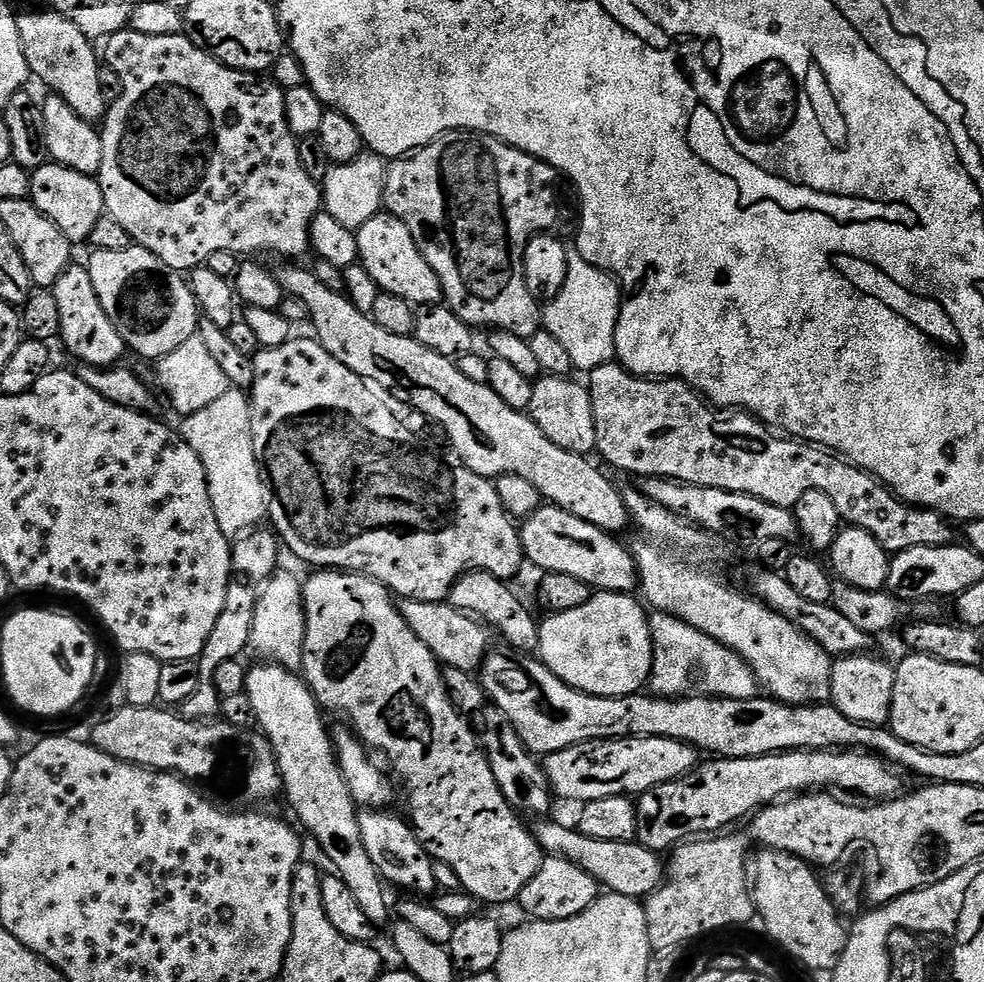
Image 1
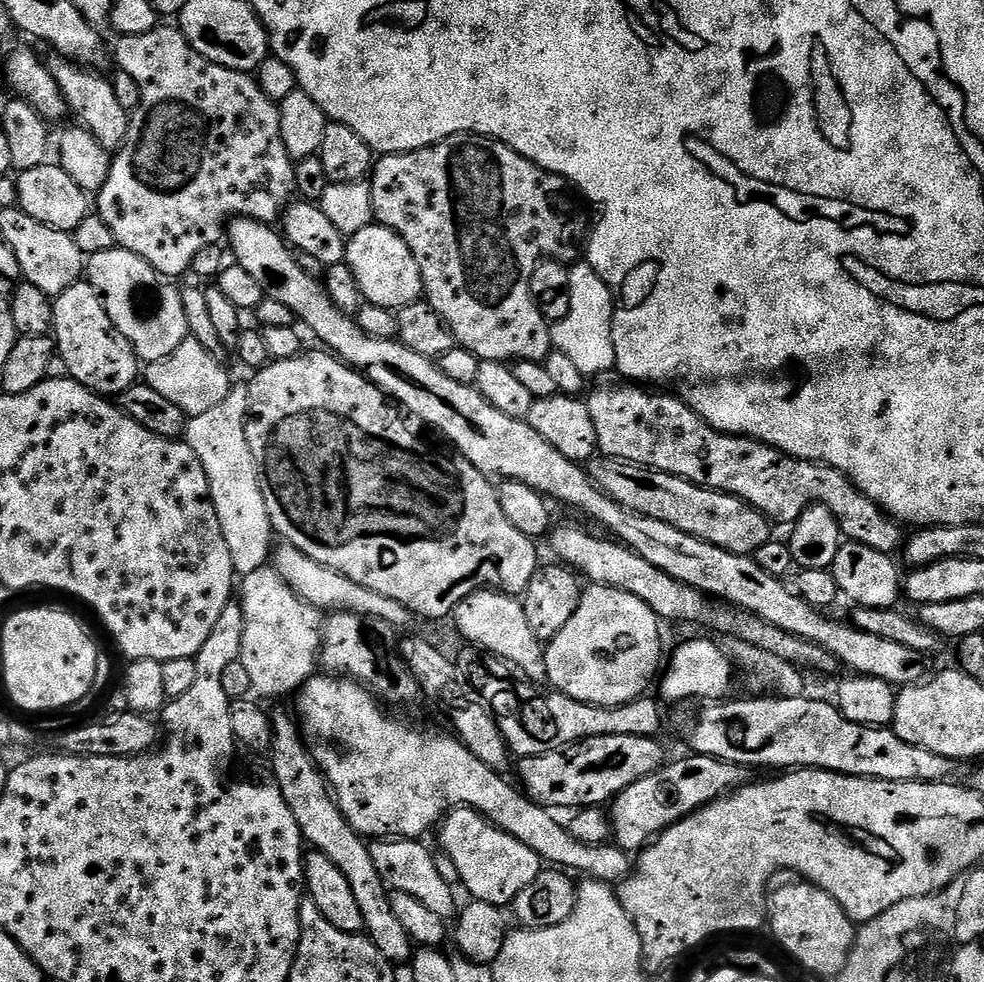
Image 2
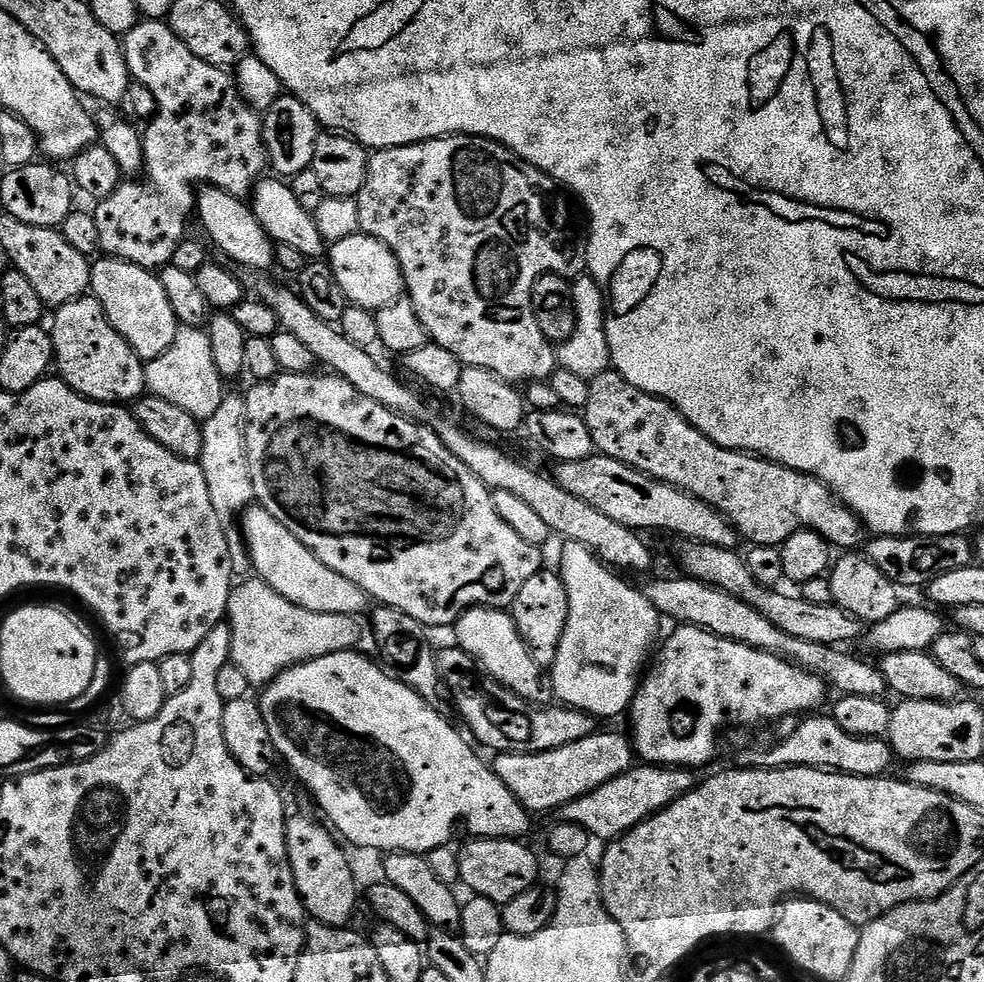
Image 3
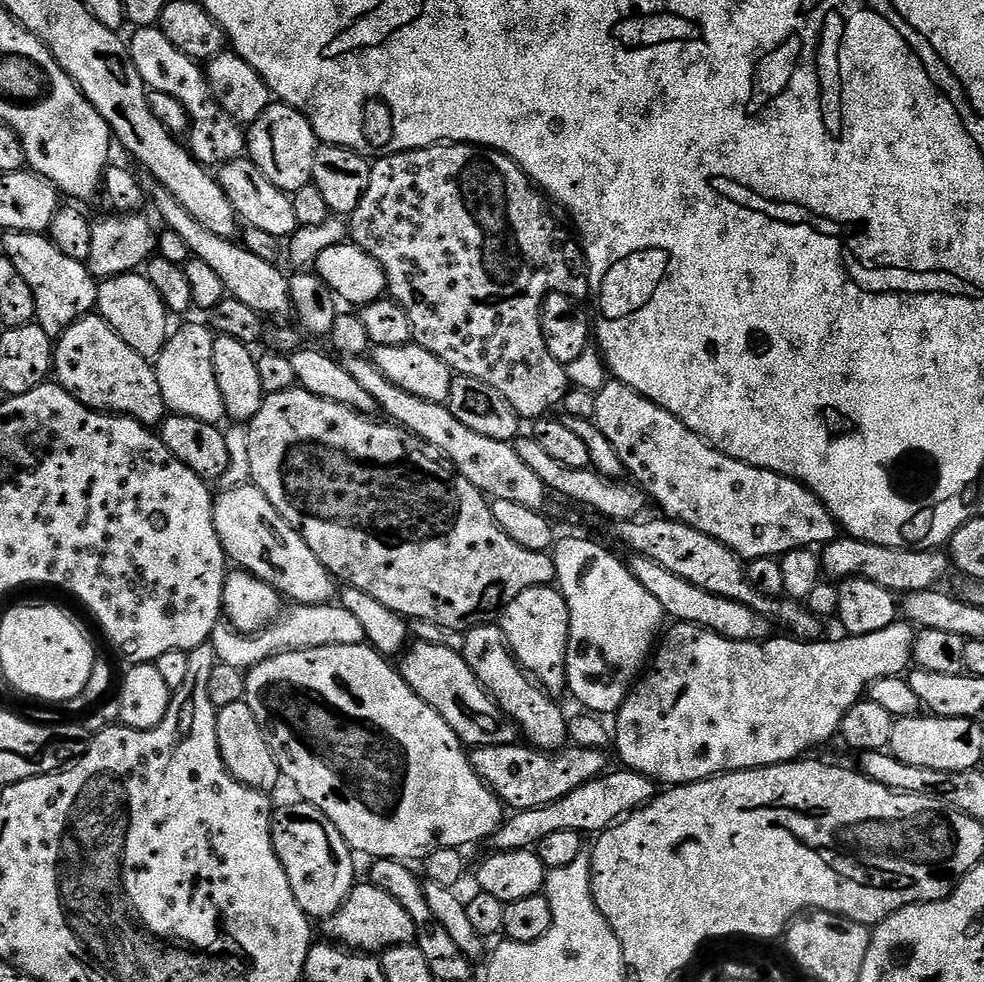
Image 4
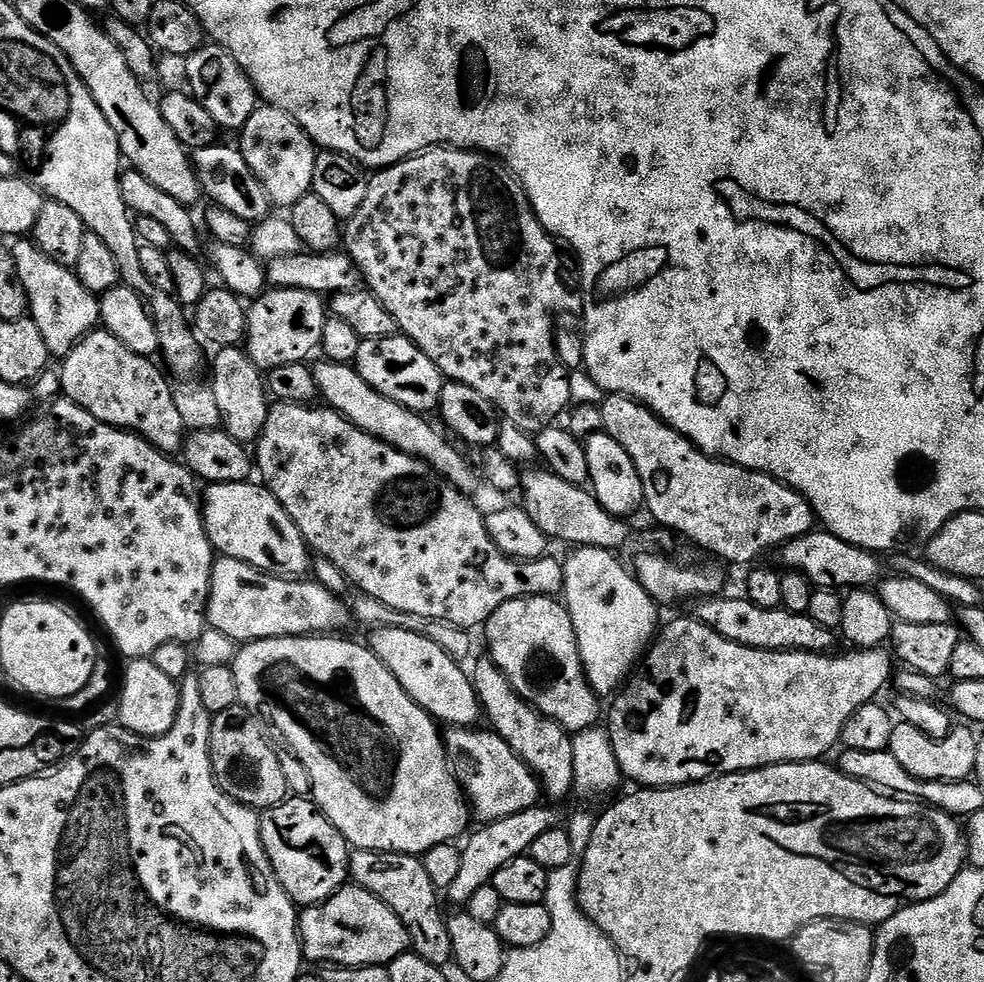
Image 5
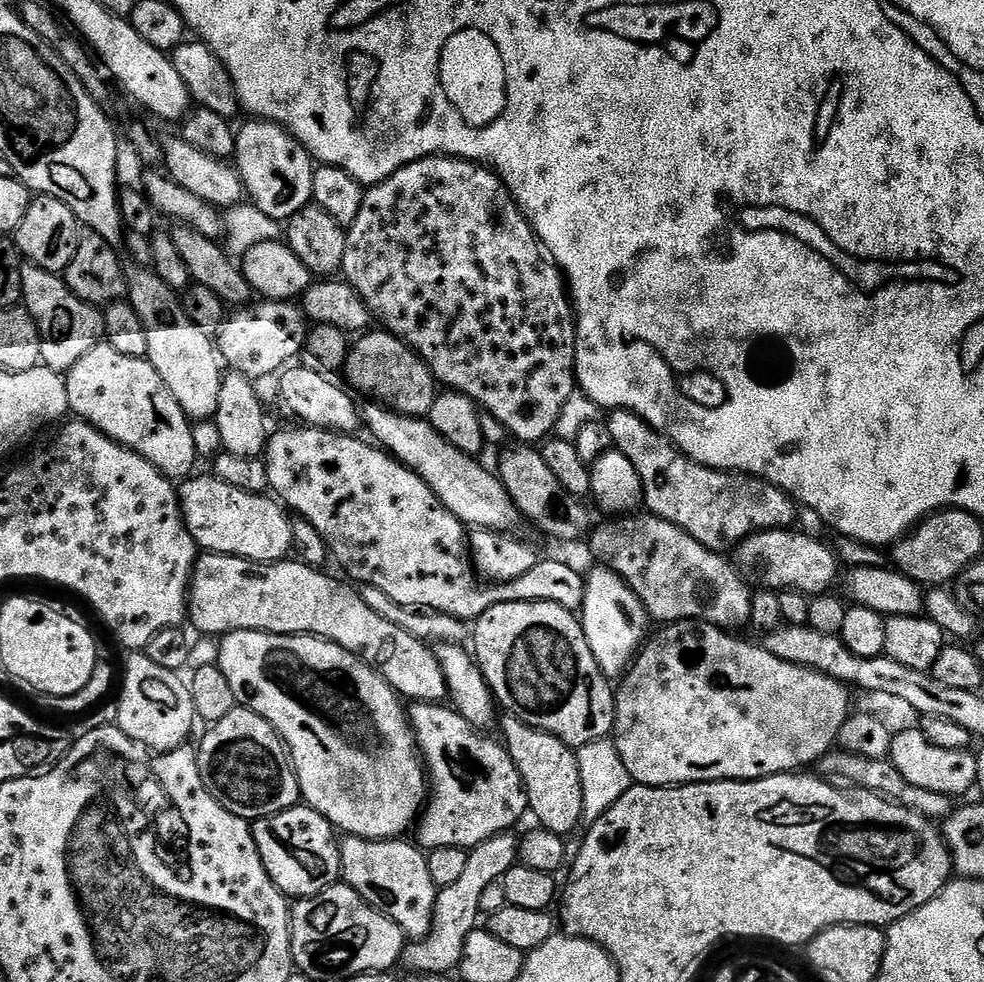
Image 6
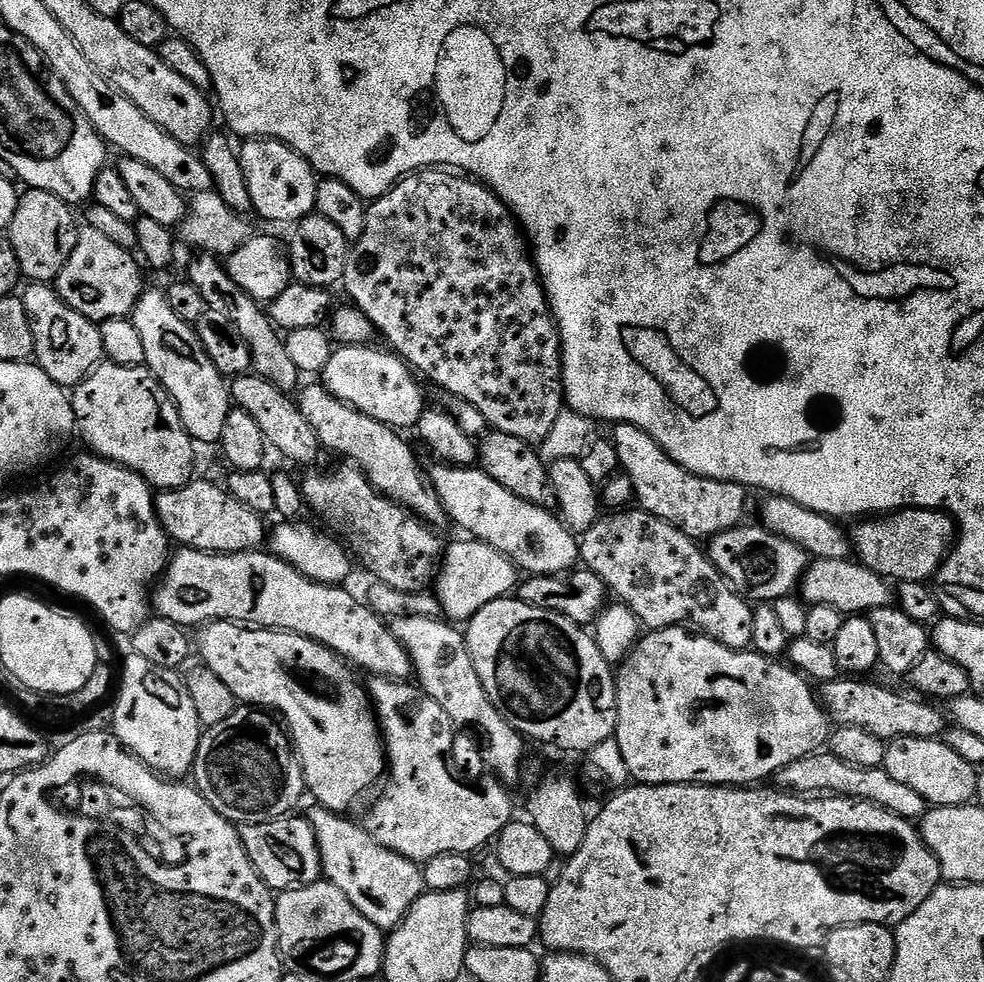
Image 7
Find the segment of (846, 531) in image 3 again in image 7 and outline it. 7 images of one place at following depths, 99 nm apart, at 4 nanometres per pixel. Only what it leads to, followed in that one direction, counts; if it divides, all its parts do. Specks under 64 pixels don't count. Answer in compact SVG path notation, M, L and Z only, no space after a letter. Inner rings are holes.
M618 424L611 431L610 439L618 450L623 475L633 484L635 503L643 511L654 514L654 518L662 518L662 522L670 522L670 526L697 542L707 542L718 533L745 523L749 489L734 482L711 480L678 466L678 462L670 459L666 450L638 426Z

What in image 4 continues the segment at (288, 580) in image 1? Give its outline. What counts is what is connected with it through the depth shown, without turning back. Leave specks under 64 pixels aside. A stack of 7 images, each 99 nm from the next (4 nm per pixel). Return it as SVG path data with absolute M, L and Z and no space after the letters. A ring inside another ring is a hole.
M296 604L292 608L281 613L275 623L257 636L237 632L222 620L216 623L209 643L215 650L217 661L244 672L265 661L266 658L282 652L300 651L303 648L317 648L324 645L358 645L366 642L365 631L359 625L358 618L339 604Z

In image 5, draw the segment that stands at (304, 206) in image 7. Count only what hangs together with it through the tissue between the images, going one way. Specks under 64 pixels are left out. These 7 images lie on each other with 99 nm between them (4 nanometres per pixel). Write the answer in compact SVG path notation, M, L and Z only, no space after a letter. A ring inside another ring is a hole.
M264 104L254 110L250 122L238 133L238 147L246 158L246 166L254 170L258 182L266 186L266 194L273 205L280 210L291 209L298 198L312 191L314 178L314 162L318 151L312 139L286 114L286 110L278 110L273 104Z

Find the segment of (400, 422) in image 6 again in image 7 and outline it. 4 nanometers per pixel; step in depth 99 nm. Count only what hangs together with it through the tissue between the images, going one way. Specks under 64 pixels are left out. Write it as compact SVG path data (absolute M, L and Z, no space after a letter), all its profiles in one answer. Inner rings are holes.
M443 462L431 469L432 485L436 488L448 519L454 525L465 528L469 537L494 546L521 573L528 576L556 576L577 567L580 545L555 511L542 504L531 504L498 486L476 466L453 466ZM552 511L552 512L548 512Z

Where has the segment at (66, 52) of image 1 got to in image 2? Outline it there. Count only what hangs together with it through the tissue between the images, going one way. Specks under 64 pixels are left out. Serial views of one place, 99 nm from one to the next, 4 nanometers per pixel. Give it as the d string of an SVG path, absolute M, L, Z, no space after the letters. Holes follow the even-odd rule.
M52 54L47 57L46 63L48 72L56 79L60 87L60 93L66 103L68 103L68 112L71 115L76 115L79 123L89 132L94 134L94 138L108 153L115 153L119 148L120 143L126 138L126 130L128 129L128 117L130 112L122 108L121 103L118 102L117 95L114 90L113 81L107 76L99 76L96 70L91 67L77 64L75 60L67 60L65 56L59 54Z

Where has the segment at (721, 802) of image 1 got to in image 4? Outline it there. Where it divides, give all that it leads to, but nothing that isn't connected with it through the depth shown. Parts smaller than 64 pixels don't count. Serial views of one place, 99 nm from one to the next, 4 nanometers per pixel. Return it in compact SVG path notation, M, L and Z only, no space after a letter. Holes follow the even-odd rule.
M619 770L605 771L604 775L594 777L590 782L578 786L578 790L570 790L566 798L558 798L558 802L550 802L546 806L538 806L521 812L513 811L496 831L494 844L499 851L513 852L516 848L531 849L540 843L542 838L555 834L557 830L574 830L581 834L599 834L620 823L631 812L638 812L645 804L655 800L658 795L657 781L637 772Z

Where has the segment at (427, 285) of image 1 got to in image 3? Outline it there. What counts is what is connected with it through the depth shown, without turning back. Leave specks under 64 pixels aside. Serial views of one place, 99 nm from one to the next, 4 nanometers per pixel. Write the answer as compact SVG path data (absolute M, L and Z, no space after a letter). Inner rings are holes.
M363 234L342 238L331 245L330 256L331 252L330 263L334 278L338 278L338 286L342 286L349 305L375 310L390 306L390 302L405 295L404 275L398 258L390 250L390 246L378 242L378 238Z

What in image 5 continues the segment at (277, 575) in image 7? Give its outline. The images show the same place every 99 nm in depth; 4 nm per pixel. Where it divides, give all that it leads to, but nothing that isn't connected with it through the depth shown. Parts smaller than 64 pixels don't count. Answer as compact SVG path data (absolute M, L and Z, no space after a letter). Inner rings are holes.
M220 556L213 559L210 594L208 595L207 627L221 631L226 638L235 642L269 640L279 636L310 636L313 634L332 634L350 620L350 608L345 601L334 595L326 586L317 584L312 578L289 578L271 576L260 568L250 566L238 558ZM377 627L371 634L370 647L378 659L384 663L386 670L398 678L402 690L422 710L431 714L432 719L444 726L470 728L479 725L482 720L480 699L472 685L472 677L463 672L461 665L437 642L408 628Z

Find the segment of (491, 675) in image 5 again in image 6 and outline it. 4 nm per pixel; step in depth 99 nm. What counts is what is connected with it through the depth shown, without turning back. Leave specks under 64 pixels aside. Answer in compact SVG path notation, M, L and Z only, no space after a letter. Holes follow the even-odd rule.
M505 715L503 719L499 721L500 728L504 731L502 743L524 780L528 812L536 815L535 823L539 827L565 838L571 837L575 833L572 831L581 827L583 804L576 752L568 748L566 742L554 738L554 734L526 726L526 722L513 716Z

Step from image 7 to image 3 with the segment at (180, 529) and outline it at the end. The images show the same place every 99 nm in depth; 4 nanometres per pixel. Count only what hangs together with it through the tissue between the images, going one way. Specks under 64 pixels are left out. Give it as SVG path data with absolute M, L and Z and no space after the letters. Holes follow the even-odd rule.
M253 506L243 513L242 535L244 544L252 559L252 566L257 577L263 579L278 594L288 599L294 606L316 611L318 614L340 614L352 617L363 617L369 611L370 598L350 578L342 578L330 566L326 566L310 549L302 546L274 514L265 508Z

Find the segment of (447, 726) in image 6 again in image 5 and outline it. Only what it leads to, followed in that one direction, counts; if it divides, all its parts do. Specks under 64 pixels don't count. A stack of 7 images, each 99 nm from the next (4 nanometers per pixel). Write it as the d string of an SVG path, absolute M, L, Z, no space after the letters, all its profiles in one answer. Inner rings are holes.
M449 727L443 733L452 773L469 799L475 819L477 816L480 822L492 824L495 820L510 818L510 814L522 814L522 810L537 807L542 800L542 789L528 764L510 750L508 743L495 730L476 731L480 730Z

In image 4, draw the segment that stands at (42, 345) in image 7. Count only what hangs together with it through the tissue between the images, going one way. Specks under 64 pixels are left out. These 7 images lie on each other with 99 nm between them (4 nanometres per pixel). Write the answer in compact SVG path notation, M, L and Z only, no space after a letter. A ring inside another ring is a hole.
M5 231L3 236L3 255L8 256L22 278L26 278L34 293L35 323L40 324L48 336L58 338L71 324L96 308L100 284L85 261L70 258L58 250L58 246L54 246L54 242L43 232Z

